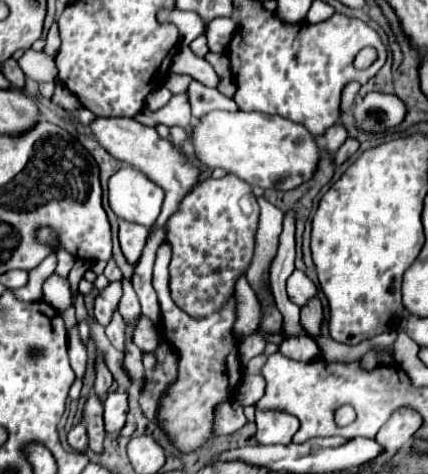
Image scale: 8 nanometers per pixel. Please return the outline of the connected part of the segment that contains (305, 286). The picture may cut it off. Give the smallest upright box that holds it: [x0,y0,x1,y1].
[288,271,318,307]

